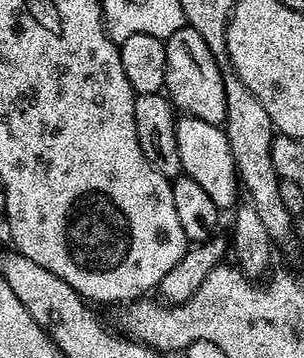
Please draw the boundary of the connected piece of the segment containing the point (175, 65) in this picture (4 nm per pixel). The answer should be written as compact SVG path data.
M188 26L175 30L165 41L167 74L163 92L178 113L192 116L208 124L224 125L227 114L227 94L223 90L221 68L215 62L207 42L199 31Z

